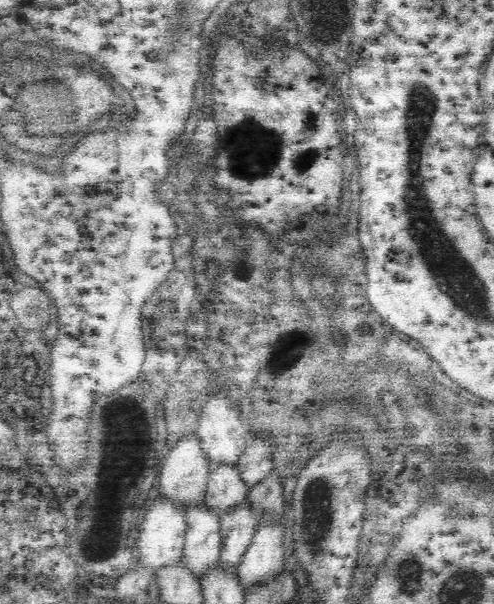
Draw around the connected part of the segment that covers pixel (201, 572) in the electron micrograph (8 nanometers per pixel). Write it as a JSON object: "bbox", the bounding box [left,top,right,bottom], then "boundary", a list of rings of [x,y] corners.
{"bbox":[181,504,220,582],"boundary":[[[206,504],[190,506],[185,516],[187,529],[181,561],[201,582],[219,563],[220,520]]]}

